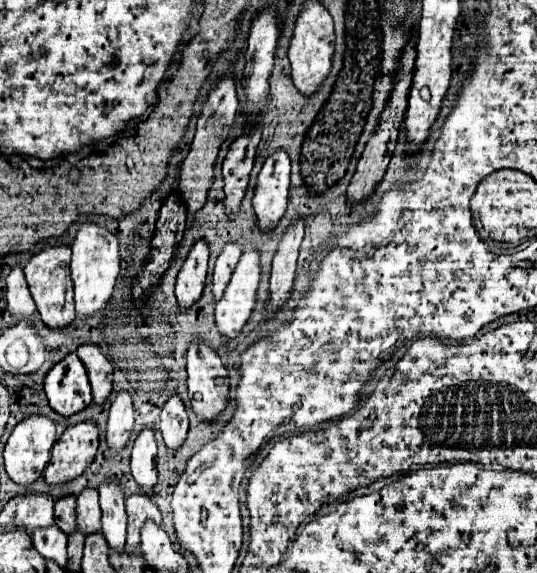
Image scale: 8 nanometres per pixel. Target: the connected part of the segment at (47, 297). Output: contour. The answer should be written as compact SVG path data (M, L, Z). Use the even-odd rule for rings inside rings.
M47 246L43 252L35 254L29 264L25 266L25 278L31 290L31 296L37 304L37 312L43 320L43 324L51 330L67 328L75 320L73 310L73 286L69 278L69 258L71 248L69 246Z

